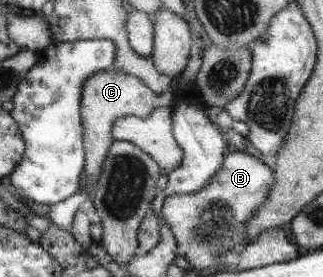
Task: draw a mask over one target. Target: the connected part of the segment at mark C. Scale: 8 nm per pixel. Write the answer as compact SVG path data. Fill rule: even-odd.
M113 68L103 69L102 71L95 71L93 76L90 76L82 85L81 89L81 117L82 117L82 144L85 146L85 166L82 168L83 187L79 187L79 191L83 189L88 198L92 202L92 188L97 182L98 176L102 172L102 164L105 162L109 146L114 142L113 137L110 136L114 120L122 116L137 116L146 117L156 108L171 108L174 104L174 95L171 90L162 92L161 94L153 93L143 82L139 81L135 76L123 74L124 72L114 71Z

